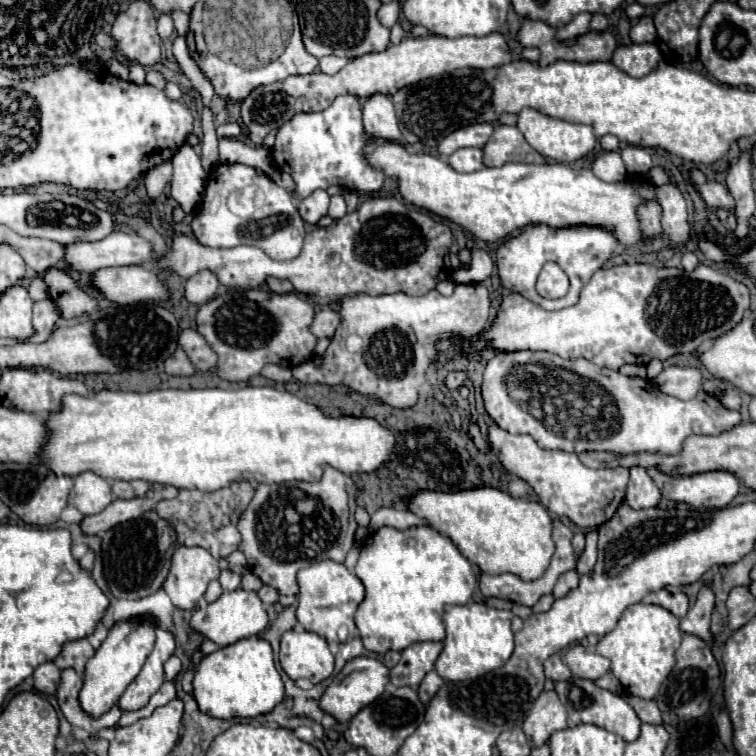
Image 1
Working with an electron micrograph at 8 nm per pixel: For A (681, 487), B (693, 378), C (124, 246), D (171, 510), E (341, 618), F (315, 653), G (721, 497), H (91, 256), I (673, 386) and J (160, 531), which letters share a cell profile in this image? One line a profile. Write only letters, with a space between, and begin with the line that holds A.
A G
B I
C H
D
E
F
J

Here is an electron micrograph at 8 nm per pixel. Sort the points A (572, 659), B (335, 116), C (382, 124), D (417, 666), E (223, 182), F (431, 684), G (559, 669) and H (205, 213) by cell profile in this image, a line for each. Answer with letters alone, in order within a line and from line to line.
A
B
C
D
E H
F
G

